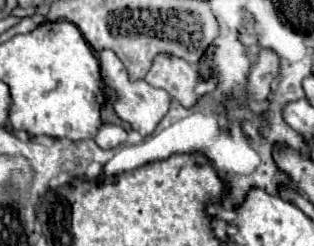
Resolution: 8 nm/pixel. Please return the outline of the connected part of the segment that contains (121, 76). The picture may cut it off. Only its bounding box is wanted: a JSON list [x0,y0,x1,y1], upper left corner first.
[98,49,170,137]

